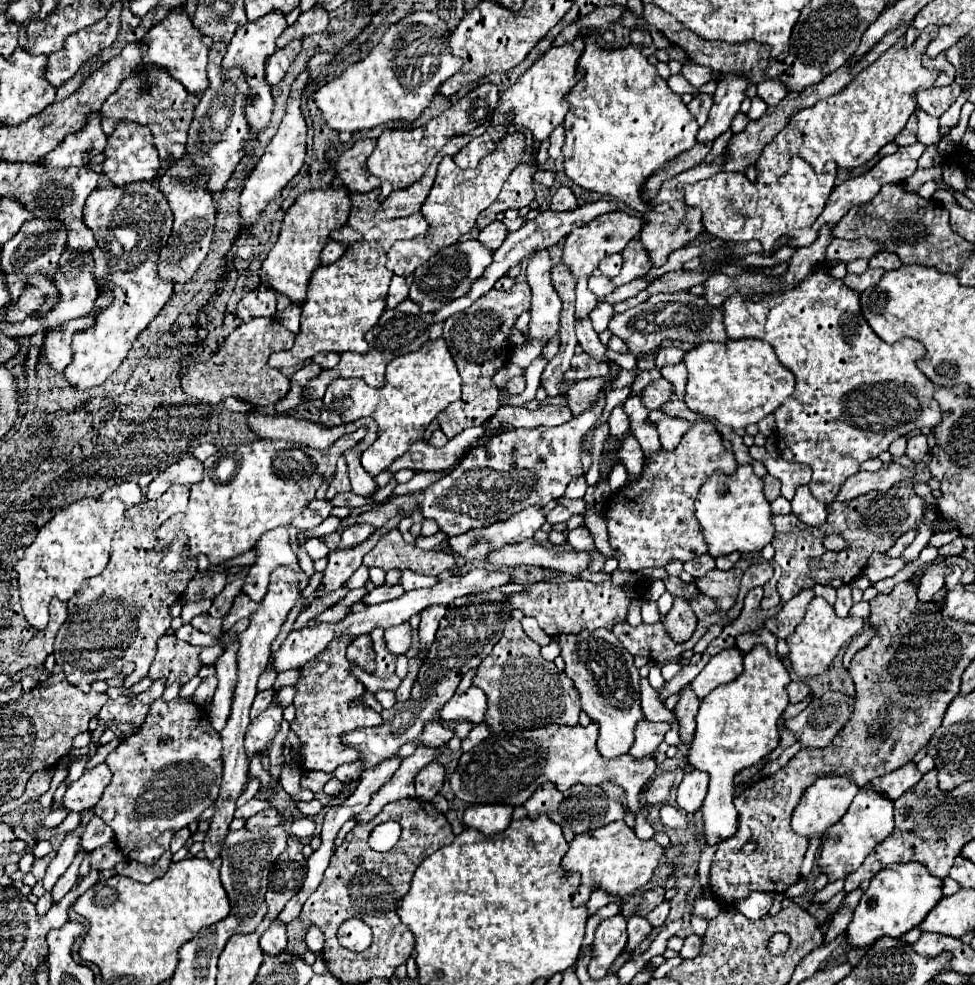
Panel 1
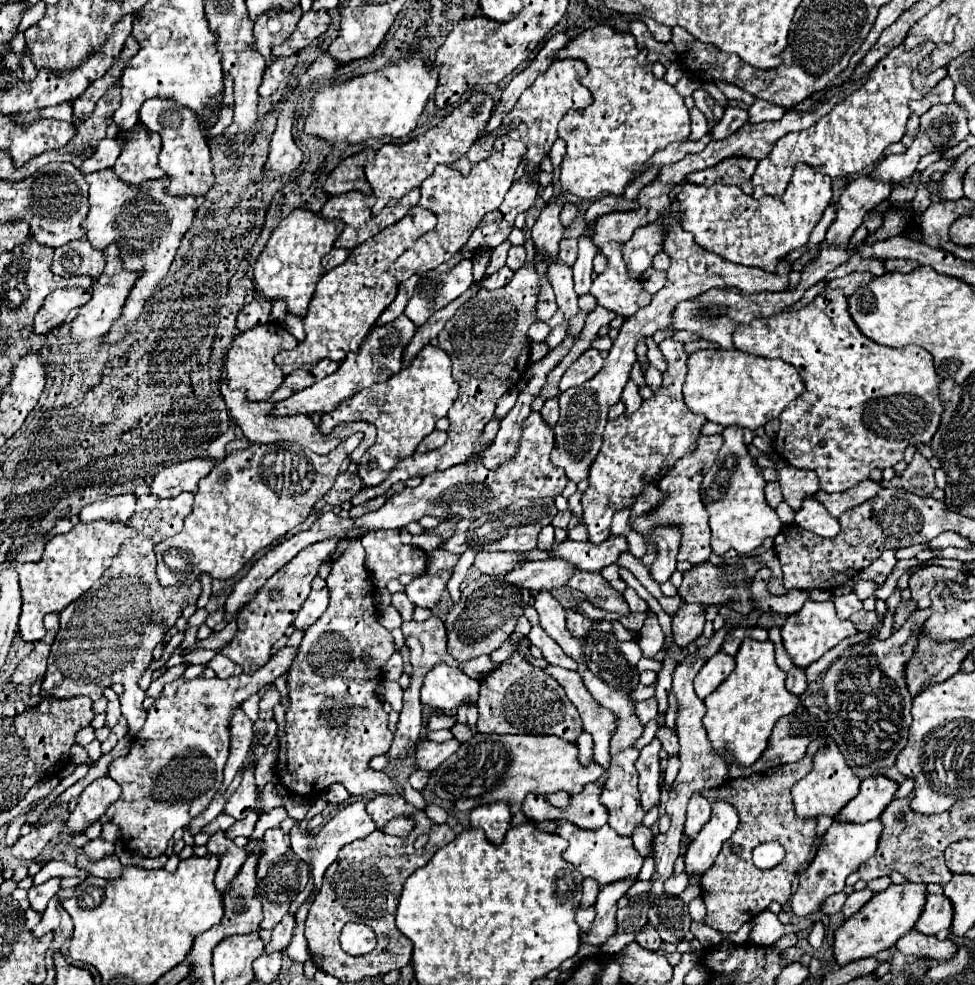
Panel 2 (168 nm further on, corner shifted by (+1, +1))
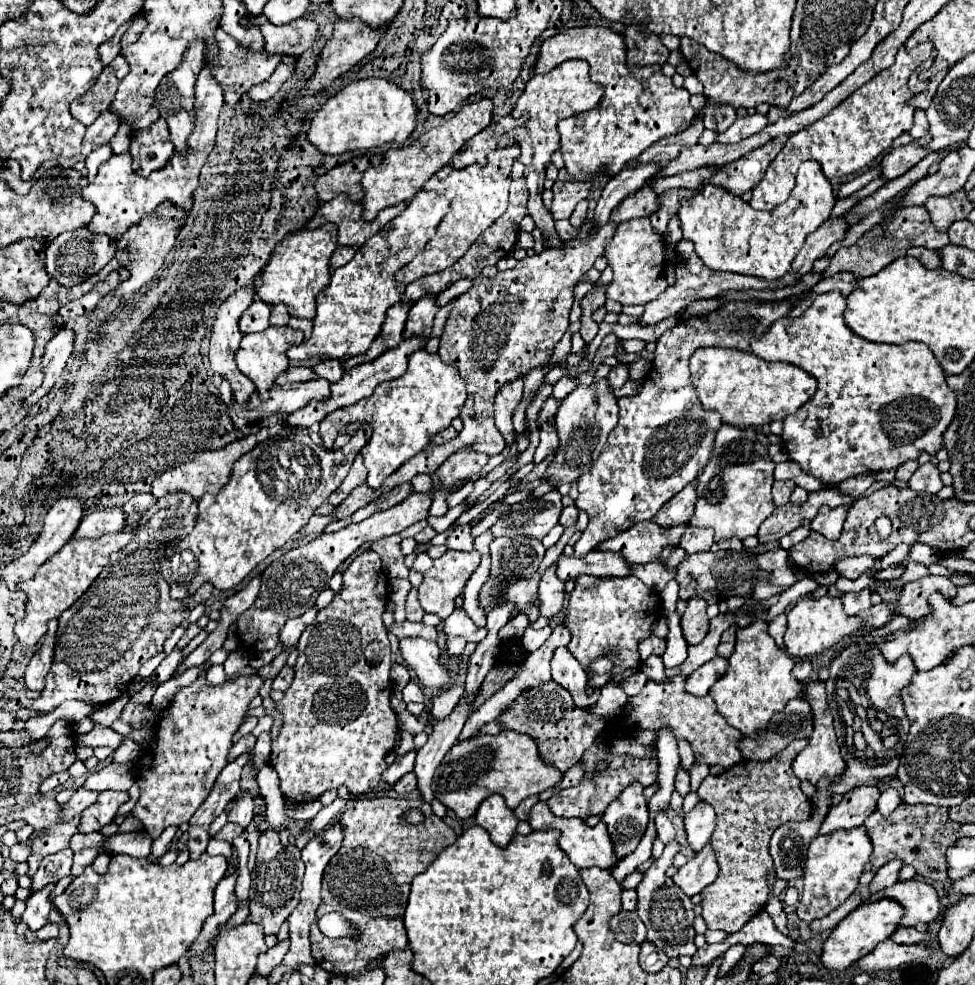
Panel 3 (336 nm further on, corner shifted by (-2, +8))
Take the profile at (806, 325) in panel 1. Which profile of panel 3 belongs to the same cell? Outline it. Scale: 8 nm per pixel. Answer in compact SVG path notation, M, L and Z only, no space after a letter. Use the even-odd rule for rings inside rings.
M827 292L817 296L803 316L795 320L783 318L783 322L775 322L763 338L751 342L751 352L765 362L787 362L817 378L819 388L815 396L785 418L783 442L789 458L799 464L805 474L821 478L827 486L841 484L863 472L895 470L907 460L917 460L921 452L935 456L937 450L943 448L943 432L949 428L957 410L955 392L947 386L945 372L927 344L871 344L849 330L843 312L845 298L839 292Z

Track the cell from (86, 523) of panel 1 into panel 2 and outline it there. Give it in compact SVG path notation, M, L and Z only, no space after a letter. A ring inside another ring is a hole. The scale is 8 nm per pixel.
M78 521L68 533L56 535L46 543L40 561L16 565L22 589L22 615L18 631L26 641L40 641L40 637L46 633L42 623L44 615L62 611L104 575L104 571L110 567L112 557L118 553L118 547L128 537L128 529L130 527L126 527L122 521Z

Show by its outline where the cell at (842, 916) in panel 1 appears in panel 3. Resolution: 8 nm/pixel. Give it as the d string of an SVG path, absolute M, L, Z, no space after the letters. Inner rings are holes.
M895 858L895 860L887 862L885 866L881 866L877 870L877 874L875 874L875 880L871 882L871 892L875 894L875 892L879 892L879 890L883 890L887 886L893 886L899 880L901 866L903 866L903 860L899 860L899 858Z

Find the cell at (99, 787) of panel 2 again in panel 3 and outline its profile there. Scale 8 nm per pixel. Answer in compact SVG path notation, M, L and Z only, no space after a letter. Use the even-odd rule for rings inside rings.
M101 792L99 794L99 802L91 804L87 810L83 810L83 818L81 818L81 832L99 832L103 826L111 824L113 818L117 816L117 810L123 802L129 800L127 792Z

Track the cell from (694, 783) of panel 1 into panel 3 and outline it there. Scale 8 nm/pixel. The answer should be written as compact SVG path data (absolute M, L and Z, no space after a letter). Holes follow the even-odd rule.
M699 802L691 812L685 814L685 832L687 842L693 852L703 850L715 830L715 810L707 802Z

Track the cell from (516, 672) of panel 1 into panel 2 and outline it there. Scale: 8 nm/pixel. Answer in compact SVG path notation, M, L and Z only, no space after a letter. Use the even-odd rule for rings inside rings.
M518 647L504 663L500 663L480 681L480 699L476 705L480 711L476 729L482 733L560 735L566 741L576 741L582 731L580 715L566 697L564 687L542 667L532 665Z

